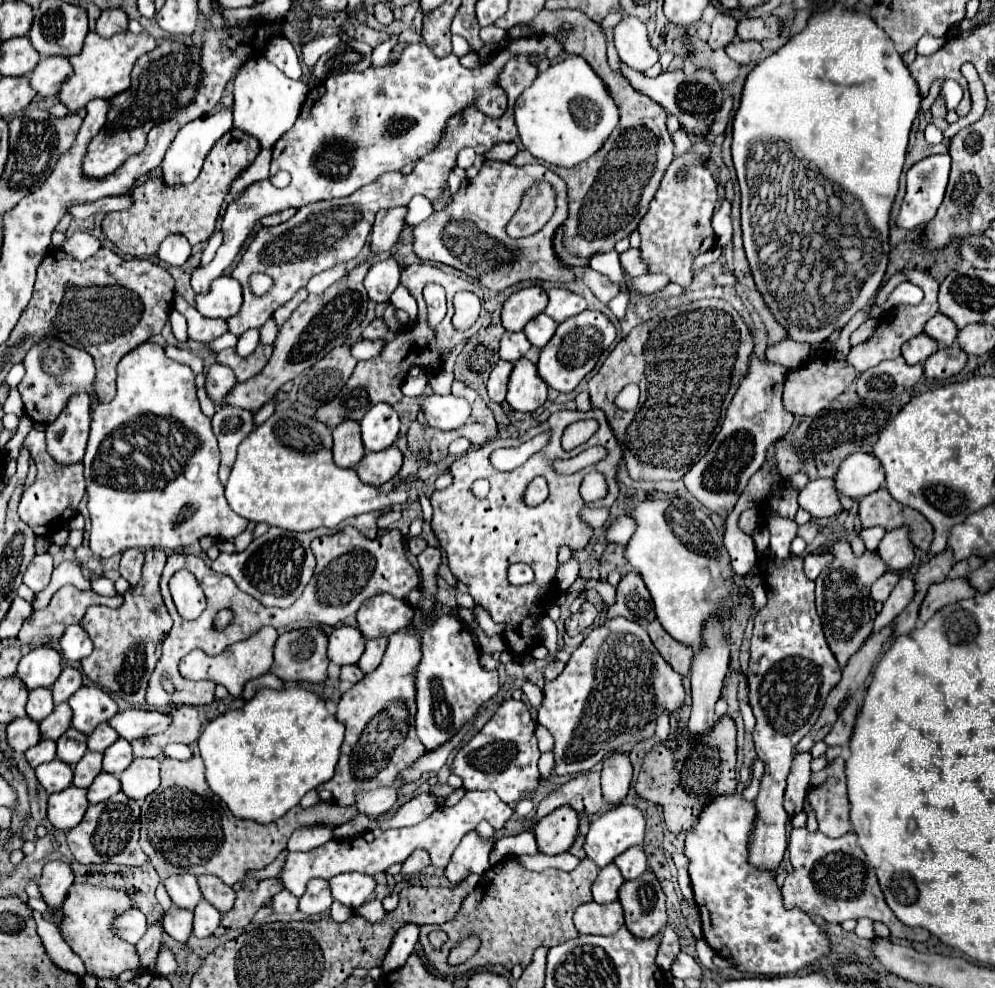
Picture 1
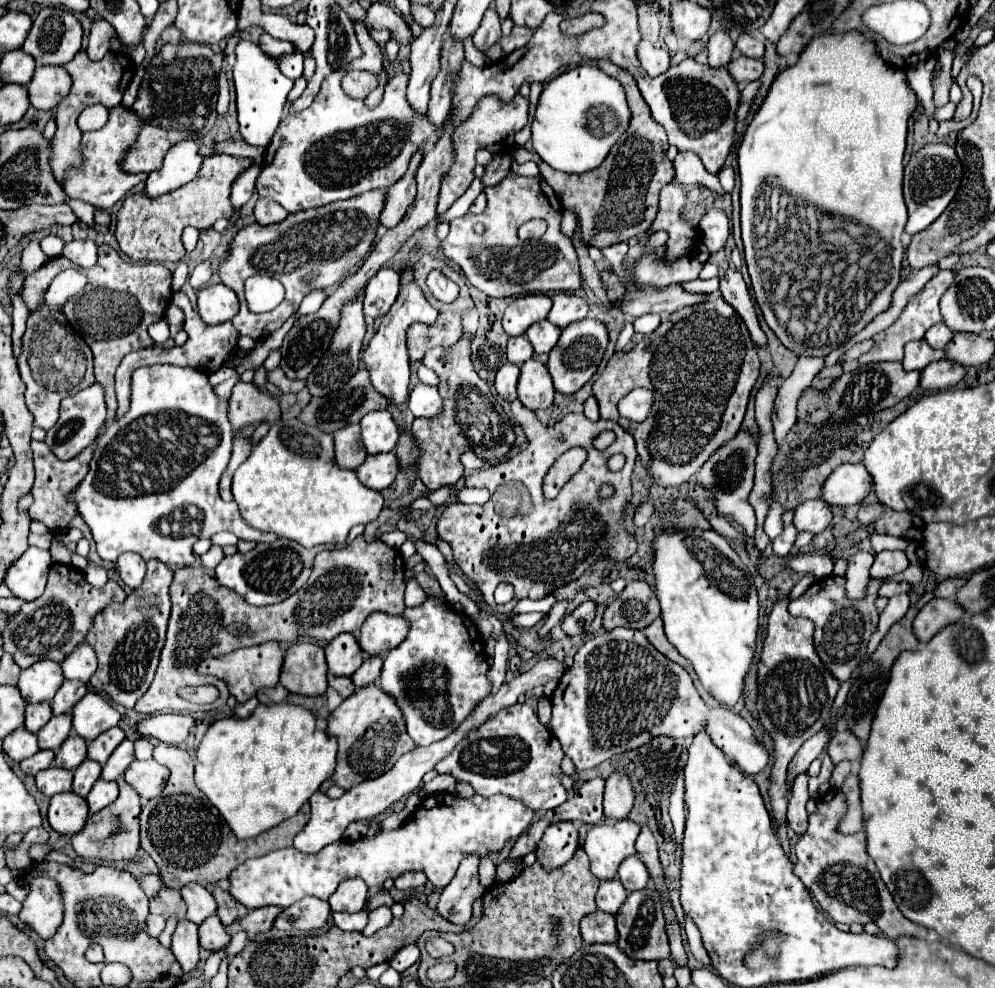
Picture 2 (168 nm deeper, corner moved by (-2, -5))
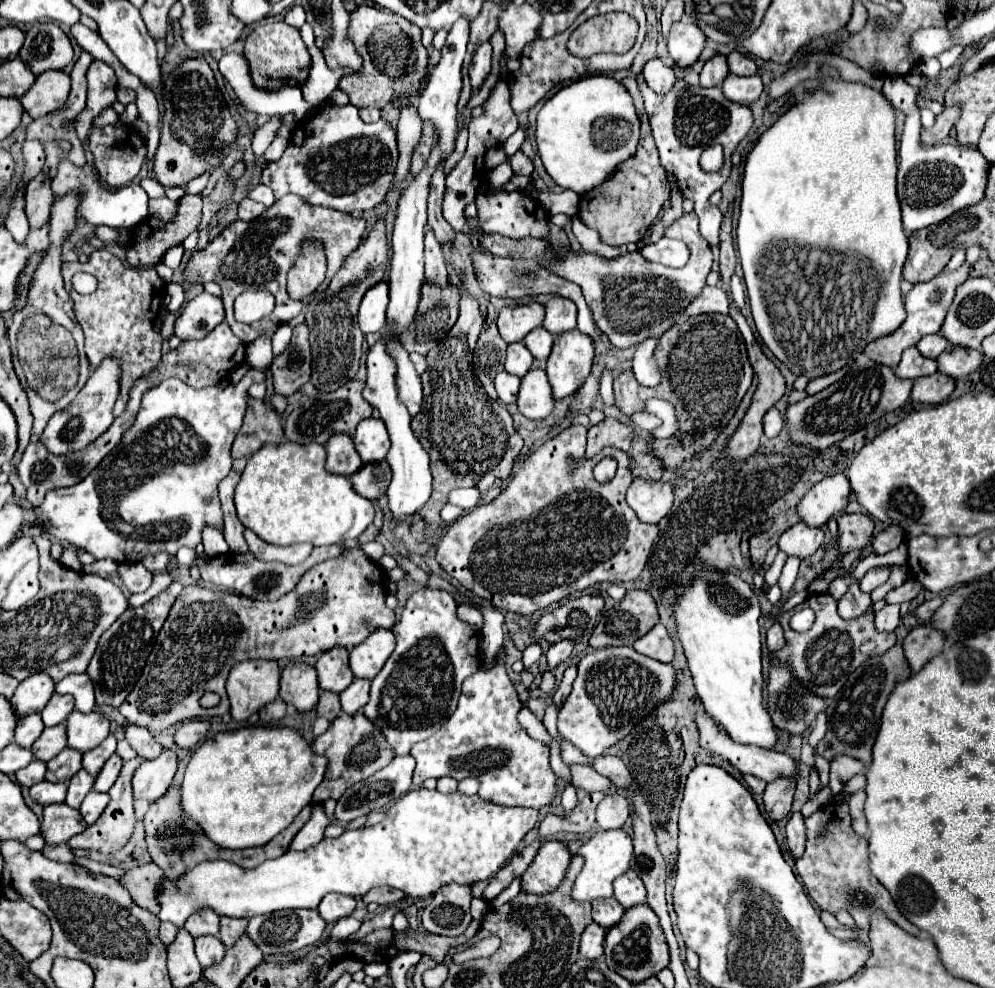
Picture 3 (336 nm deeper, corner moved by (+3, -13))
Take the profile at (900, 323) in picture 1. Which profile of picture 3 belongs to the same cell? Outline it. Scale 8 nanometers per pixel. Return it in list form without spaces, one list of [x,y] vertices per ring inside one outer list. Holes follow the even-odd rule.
[[[962,265],[954,273],[938,273],[934,279],[930,279],[926,283],[916,283],[910,289],[908,297],[904,295],[904,307],[906,307],[904,323],[896,331],[892,331],[890,335],[884,335],[884,337],[868,343],[868,347],[864,349],[864,355],[870,357],[872,361],[880,363],[880,365],[888,365],[894,369],[900,363],[900,355],[904,349],[916,345],[920,337],[940,331],[940,325],[946,317],[946,309],[954,299],[954,291],[964,279],[968,279],[968,273],[970,273],[970,265]]]

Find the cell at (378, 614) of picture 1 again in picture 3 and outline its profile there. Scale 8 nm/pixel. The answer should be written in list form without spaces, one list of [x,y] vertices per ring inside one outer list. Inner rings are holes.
[[[374,629],[368,639],[350,651],[350,669],[354,677],[372,679],[394,651],[394,635],[390,629]]]

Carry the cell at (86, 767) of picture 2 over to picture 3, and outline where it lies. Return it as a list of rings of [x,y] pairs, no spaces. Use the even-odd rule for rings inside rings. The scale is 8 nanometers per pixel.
[[[80,769],[80,771],[70,779],[70,783],[68,783],[66,803],[68,803],[70,807],[78,809],[80,803],[84,801],[84,797],[92,791],[92,785],[94,785],[94,777],[92,777],[88,771]]]

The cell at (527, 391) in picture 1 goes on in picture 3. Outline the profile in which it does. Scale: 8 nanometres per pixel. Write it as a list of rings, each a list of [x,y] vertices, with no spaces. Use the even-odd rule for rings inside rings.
[[[530,369],[522,377],[520,393],[518,393],[518,409],[528,419],[544,419],[554,409],[552,389],[546,379],[546,371]]]

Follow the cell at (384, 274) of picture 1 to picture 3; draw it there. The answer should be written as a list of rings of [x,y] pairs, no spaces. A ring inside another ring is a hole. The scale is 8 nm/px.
[[[380,281],[372,289],[366,291],[366,295],[364,295],[362,303],[360,303],[358,323],[360,323],[362,333],[382,331],[386,305],[388,305],[388,283]]]

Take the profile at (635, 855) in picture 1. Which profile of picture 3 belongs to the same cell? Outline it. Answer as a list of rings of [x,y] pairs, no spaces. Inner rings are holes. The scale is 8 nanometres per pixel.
[[[626,871],[624,875],[614,879],[614,897],[622,903],[624,909],[630,909],[636,903],[646,901],[644,883],[634,871]]]

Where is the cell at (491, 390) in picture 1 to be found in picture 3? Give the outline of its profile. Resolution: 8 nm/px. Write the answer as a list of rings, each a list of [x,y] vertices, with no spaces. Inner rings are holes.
[[[506,371],[498,373],[494,379],[496,391],[498,391],[498,399],[502,403],[516,403],[516,395],[518,395],[518,385],[520,385],[520,377],[510,375]]]

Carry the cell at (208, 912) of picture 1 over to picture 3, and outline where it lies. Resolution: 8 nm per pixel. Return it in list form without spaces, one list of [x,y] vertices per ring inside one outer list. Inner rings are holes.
[[[214,935],[196,937],[194,943],[196,943],[196,957],[198,957],[198,961],[200,961],[200,965],[202,965],[204,969],[210,967],[210,965],[214,965],[214,963],[220,963],[220,959],[224,957],[226,947],[224,947],[224,943],[222,943],[218,937],[214,937]]]

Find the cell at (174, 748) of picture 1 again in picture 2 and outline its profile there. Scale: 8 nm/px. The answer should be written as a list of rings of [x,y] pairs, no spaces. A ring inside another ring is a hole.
[[[147,737],[135,739],[135,757],[137,759],[151,759],[153,757],[153,743]]]

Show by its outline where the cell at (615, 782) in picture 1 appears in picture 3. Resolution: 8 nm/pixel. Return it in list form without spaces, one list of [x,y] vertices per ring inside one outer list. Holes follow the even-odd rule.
[[[624,793],[606,795],[596,811],[596,823],[602,829],[620,829],[630,813],[630,801]]]

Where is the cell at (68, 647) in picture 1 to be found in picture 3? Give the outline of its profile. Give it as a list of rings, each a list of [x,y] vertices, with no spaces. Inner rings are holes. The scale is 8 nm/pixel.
[[[88,673],[66,675],[62,681],[56,683],[56,693],[72,695],[76,699],[76,709],[82,713],[88,713],[94,709],[94,689]]]

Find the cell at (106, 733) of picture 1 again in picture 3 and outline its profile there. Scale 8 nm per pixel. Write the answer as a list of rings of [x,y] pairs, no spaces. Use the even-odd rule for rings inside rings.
[[[108,735],[98,747],[94,747],[94,749],[90,749],[90,751],[84,753],[84,757],[82,757],[84,769],[86,769],[90,775],[96,777],[114,751],[116,751],[116,737],[114,737],[114,735]]]

